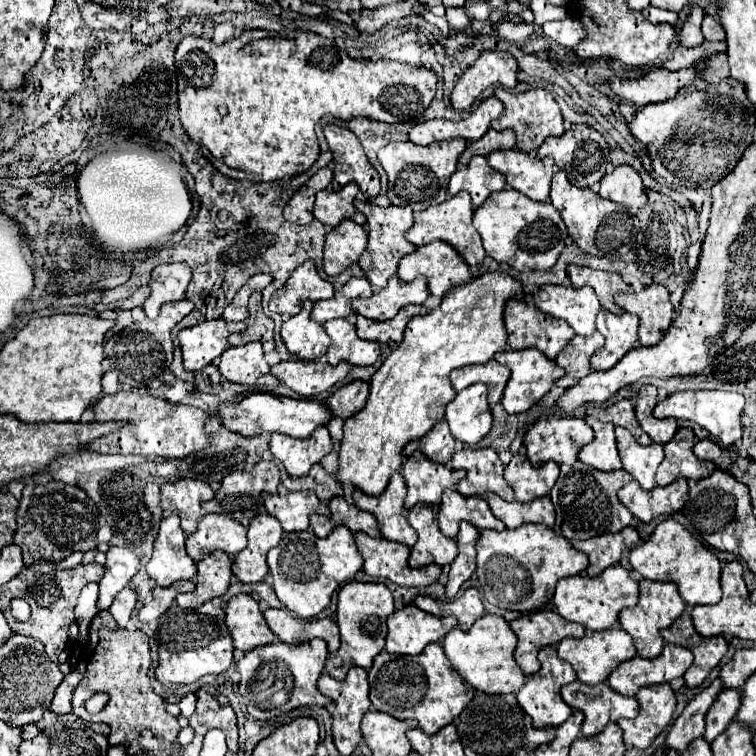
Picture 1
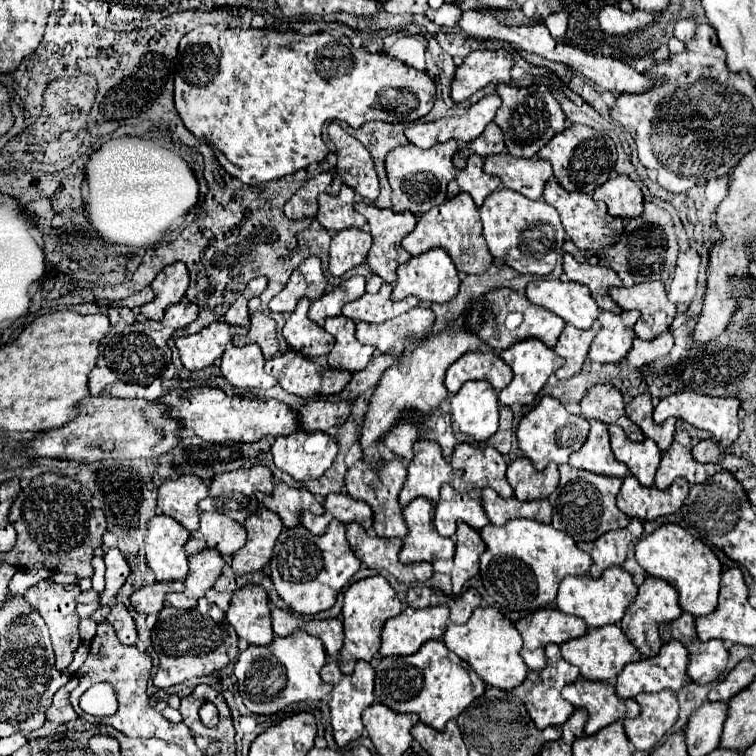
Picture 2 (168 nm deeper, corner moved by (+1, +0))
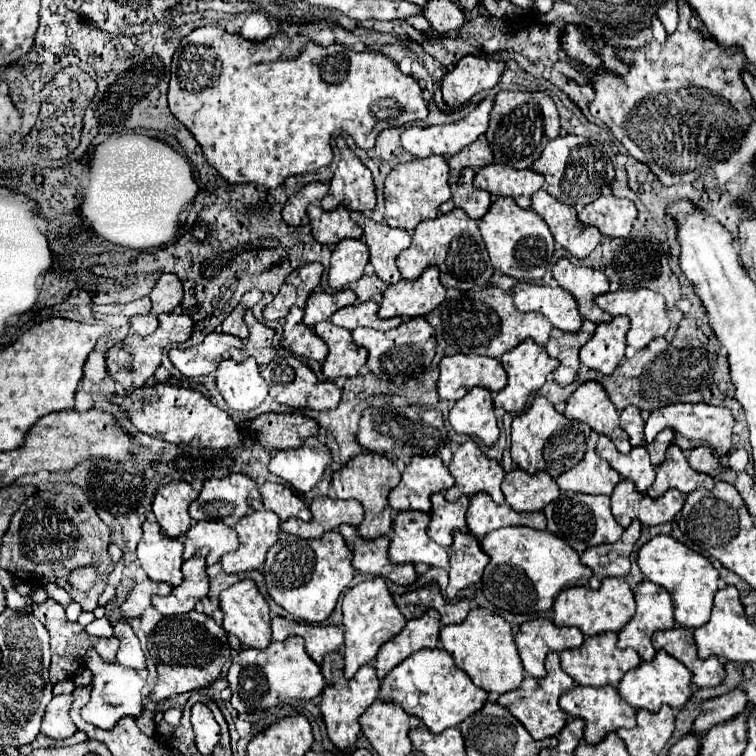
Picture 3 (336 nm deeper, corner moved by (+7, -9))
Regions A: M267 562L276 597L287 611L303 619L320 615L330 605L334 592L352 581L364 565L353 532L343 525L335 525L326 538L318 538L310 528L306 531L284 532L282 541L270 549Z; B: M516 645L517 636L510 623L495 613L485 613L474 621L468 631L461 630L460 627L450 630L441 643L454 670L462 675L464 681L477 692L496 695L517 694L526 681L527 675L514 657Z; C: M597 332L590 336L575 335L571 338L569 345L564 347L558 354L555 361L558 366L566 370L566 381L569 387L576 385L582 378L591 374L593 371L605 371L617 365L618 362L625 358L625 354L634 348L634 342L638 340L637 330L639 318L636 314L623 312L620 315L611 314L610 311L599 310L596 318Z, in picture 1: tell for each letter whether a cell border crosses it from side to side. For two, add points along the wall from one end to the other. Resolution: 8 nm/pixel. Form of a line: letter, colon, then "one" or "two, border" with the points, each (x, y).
A: one
B: one
C: two, border (597, 332), (601, 334), (604, 340), (601, 346), (589, 358), (591, 367)

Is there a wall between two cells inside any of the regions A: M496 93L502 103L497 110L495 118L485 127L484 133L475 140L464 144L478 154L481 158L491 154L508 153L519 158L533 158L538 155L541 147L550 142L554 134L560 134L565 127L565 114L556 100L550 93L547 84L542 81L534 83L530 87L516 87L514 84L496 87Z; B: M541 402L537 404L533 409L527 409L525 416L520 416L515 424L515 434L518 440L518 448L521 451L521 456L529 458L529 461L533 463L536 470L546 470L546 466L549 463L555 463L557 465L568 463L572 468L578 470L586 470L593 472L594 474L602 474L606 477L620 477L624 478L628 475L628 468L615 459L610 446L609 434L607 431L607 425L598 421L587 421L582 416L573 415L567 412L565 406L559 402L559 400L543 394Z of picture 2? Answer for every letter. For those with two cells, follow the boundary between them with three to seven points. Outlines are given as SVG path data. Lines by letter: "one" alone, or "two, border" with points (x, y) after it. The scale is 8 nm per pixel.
A: two, border (491, 121), (501, 130), (507, 151)
B: two, border (590, 421), (588, 433), (583, 443), (568, 457), (568, 462)

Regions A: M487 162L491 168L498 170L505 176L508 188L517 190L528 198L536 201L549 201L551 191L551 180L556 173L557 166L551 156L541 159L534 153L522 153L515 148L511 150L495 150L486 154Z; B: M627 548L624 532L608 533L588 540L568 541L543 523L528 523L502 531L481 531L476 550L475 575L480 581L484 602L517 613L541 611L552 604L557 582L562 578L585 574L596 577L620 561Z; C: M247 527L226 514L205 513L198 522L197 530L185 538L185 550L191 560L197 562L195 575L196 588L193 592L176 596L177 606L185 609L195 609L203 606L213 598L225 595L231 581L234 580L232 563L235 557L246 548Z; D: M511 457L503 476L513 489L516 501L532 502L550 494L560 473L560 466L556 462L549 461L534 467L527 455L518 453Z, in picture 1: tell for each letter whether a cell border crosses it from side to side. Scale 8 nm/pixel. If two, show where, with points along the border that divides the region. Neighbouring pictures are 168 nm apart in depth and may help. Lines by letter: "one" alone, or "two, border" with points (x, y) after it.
A: one
B: two, border (571, 541), (588, 558), (584, 573)
C: two, border (232, 561), (221, 549), (215, 549), (207, 553), (197, 563)
D: one

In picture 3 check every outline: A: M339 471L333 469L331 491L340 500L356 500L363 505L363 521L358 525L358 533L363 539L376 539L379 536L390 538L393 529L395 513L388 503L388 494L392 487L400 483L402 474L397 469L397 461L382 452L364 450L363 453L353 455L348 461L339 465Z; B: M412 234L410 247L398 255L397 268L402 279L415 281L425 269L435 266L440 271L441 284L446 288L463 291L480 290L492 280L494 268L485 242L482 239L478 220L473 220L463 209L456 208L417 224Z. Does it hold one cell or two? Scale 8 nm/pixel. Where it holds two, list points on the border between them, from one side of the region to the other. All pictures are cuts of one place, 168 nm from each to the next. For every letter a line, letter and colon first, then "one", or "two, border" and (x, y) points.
A: one
B: one

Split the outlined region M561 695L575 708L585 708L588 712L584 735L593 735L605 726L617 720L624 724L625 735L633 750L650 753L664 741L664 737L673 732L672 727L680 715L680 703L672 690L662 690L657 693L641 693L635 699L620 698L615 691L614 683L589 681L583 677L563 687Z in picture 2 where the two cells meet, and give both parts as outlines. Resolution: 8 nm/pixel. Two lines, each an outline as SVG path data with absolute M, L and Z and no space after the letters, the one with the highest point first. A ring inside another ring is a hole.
M580 677L577 681L564 686L561 695L565 700L571 702L575 708L585 708L587 710L588 719L584 726L584 735L591 736L605 726L617 722L617 720L623 721L624 719L635 718L640 713L640 706L636 700L620 698L615 691L614 683L589 681Z
M662 690L657 693L641 693L634 700L640 706L640 713L635 718L624 719L625 735L630 741L633 750L650 753L664 741L664 737L673 732L672 727L680 715L680 703L672 690Z

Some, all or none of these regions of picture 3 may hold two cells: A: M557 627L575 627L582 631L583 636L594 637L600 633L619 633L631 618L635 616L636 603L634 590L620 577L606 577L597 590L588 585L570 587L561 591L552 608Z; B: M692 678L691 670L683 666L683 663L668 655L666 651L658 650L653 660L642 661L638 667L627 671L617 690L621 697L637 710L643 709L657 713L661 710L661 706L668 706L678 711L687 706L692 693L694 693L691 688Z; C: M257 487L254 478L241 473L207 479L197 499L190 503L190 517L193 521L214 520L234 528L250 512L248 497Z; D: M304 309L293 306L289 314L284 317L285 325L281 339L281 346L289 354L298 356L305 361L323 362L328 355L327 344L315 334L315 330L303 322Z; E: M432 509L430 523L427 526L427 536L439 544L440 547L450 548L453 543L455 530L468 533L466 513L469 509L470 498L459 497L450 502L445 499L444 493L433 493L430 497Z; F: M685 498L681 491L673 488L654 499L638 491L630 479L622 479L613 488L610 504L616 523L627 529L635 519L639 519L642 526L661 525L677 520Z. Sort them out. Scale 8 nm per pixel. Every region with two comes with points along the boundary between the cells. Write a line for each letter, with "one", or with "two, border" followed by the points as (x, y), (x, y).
A: one
B: one
C: one
D: one
E: one
F: one

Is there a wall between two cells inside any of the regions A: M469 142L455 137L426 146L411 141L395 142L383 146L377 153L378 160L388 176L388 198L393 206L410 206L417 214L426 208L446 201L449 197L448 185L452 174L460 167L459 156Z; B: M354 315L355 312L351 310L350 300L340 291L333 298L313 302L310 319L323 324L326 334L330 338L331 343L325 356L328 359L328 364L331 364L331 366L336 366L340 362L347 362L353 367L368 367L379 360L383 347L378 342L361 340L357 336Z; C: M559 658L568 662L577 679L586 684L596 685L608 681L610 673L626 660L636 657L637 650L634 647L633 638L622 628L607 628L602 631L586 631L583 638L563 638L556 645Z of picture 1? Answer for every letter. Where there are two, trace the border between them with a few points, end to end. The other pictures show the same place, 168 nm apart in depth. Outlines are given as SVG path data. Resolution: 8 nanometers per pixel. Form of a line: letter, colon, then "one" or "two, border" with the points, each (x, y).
A: one
B: two, border (353, 318), (337, 317), (329, 319), (323, 325)
C: one

